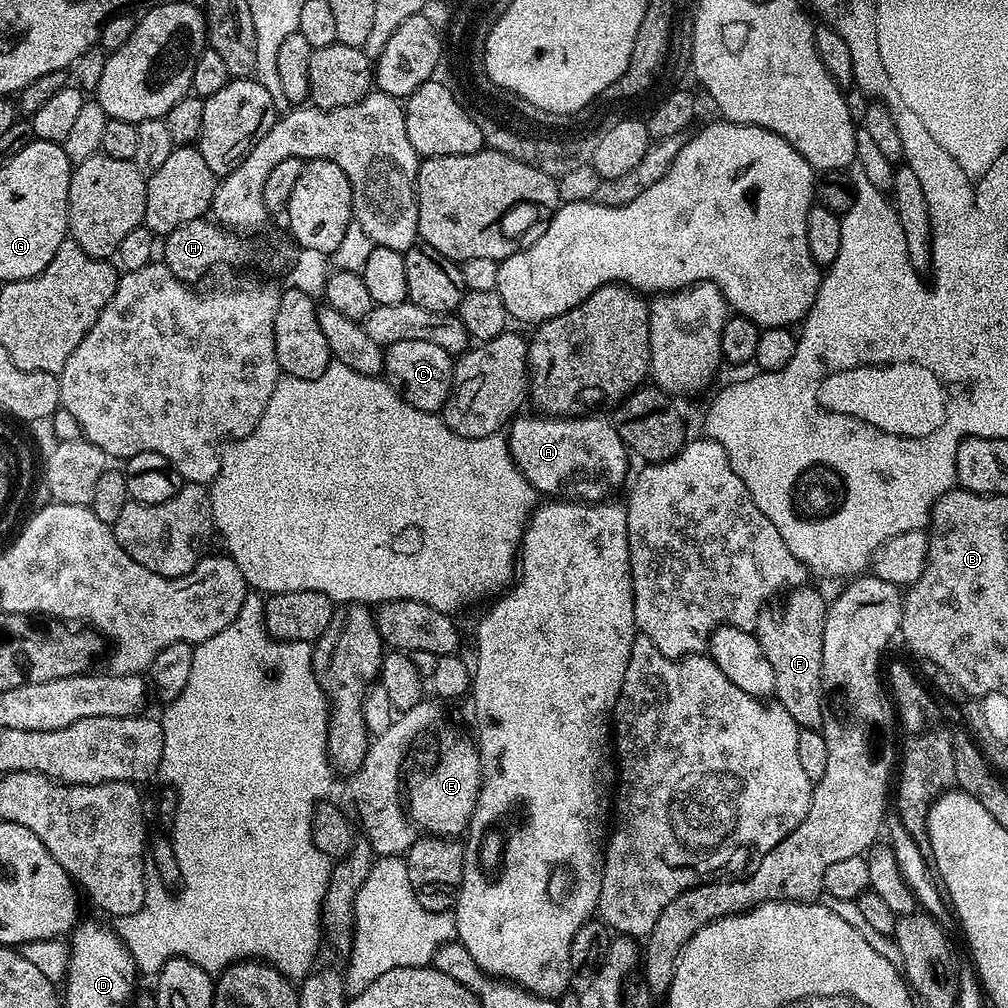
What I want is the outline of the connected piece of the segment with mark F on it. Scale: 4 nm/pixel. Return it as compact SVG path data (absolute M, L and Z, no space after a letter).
M796 586L787 593L788 601L784 604L784 613L780 620L768 620L757 623L754 628L754 635L762 646L762 654L770 661L770 667L774 670L774 682L776 690L774 693L775 703L780 704L790 718L800 728L819 729L824 723L824 706L826 695L824 683L822 682L822 634L824 616L828 612L829 605L823 600L814 589L809 586Z

